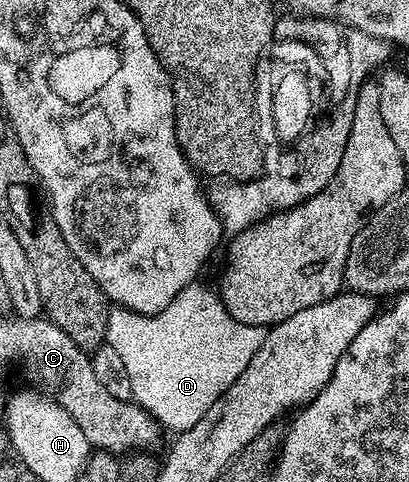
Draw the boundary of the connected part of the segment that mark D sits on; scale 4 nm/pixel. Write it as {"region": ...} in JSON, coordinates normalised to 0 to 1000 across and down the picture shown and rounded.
{"region":[[[482,583],[467,587],[462,595],[450,595],[384,654],[340,654],[335,645],[318,645],[313,639],[291,633],[276,635],[264,647],[259,712],[262,718],[276,720],[286,728],[289,741],[298,741],[298,751],[308,757],[308,774],[318,774],[323,828],[350,853],[359,853],[391,880],[394,888],[411,892],[413,886],[421,898],[460,894],[474,882],[484,882],[484,873],[494,873],[494,865],[513,849],[513,840],[523,840],[523,832],[540,828],[562,807],[562,799],[572,799],[572,790],[582,790],[592,766],[601,766],[601,757],[611,757],[611,741],[621,741],[621,732],[631,732],[650,693],[648,680],[614,678],[572,658],[562,658],[562,649],[550,641],[548,627],[538,620],[535,610],[521,598],[516,604],[513,598],[496,595],[494,587]]]}

